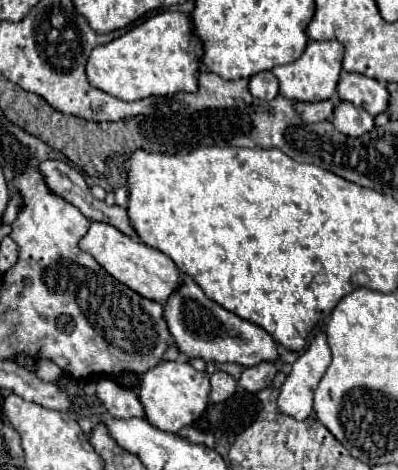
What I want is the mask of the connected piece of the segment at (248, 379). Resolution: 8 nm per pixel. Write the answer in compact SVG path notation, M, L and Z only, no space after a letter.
M261 363L257 367L249 367L241 373L239 385L249 393L257 393L257 391L269 387L275 375L277 375L277 367L273 363Z

